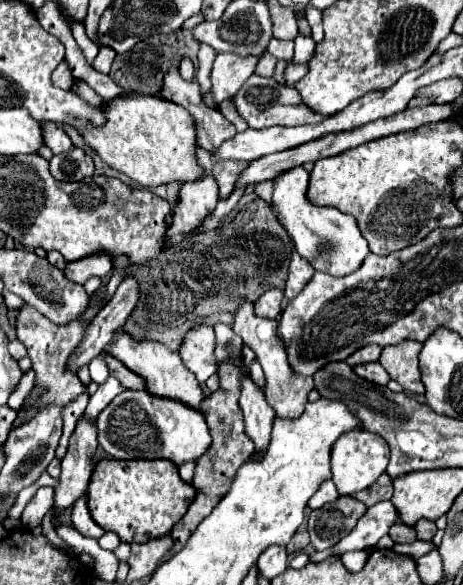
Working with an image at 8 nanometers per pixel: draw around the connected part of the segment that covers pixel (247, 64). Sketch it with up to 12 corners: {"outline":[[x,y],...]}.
{"outline":[[217,54],[211,72],[215,104],[233,98],[257,58]]}

